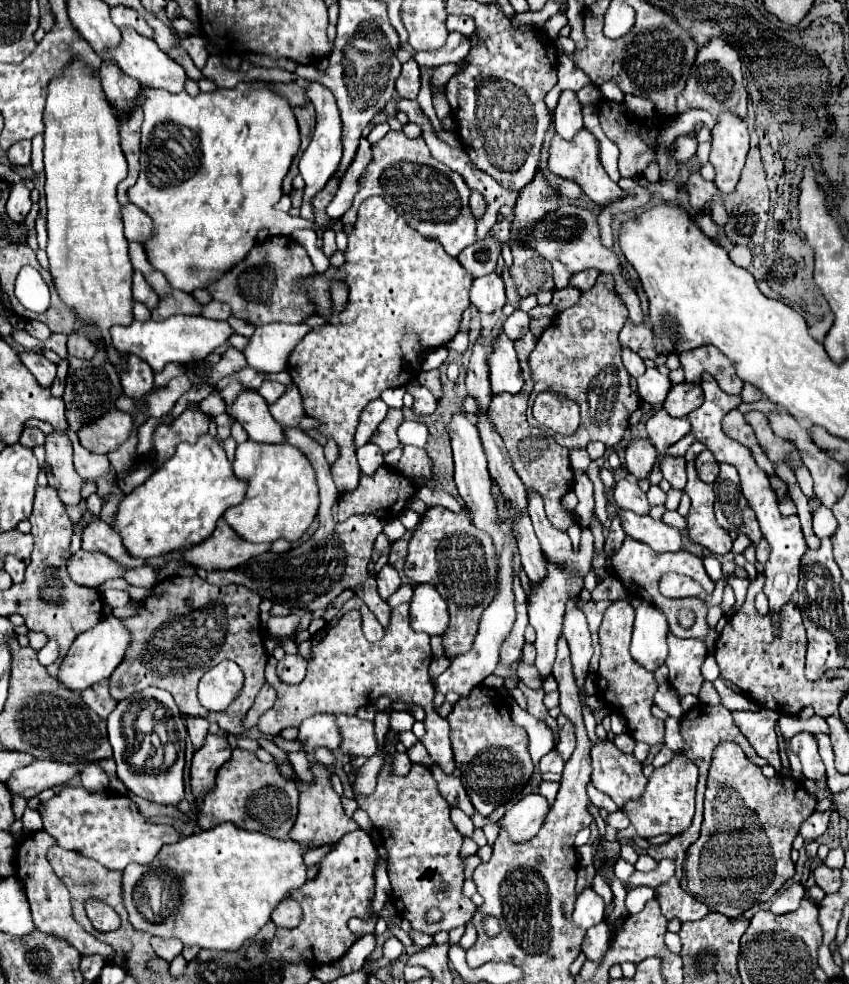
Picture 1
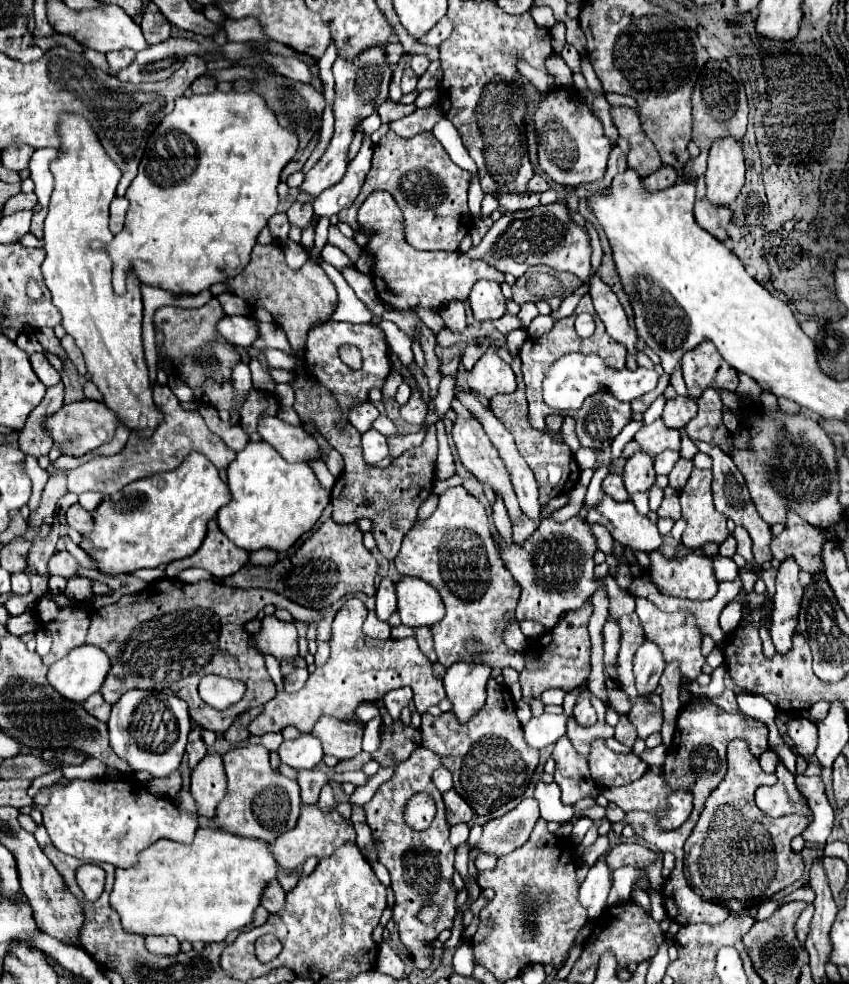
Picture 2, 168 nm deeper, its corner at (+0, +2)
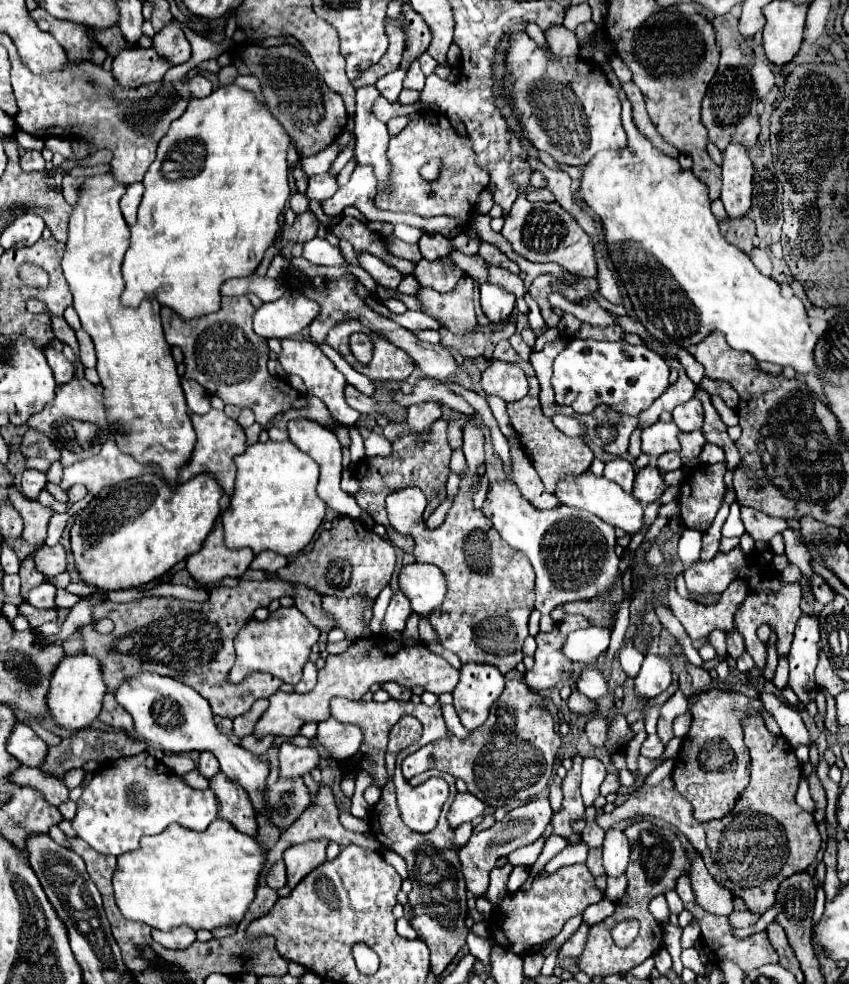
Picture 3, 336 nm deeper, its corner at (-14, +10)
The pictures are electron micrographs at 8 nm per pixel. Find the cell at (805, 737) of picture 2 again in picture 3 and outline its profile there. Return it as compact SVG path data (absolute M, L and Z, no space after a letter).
M803 613L795 627L795 639L789 651L789 687L795 691L795 695L804 704L811 719L817 715L815 707L815 693L818 688L813 679L813 671L817 667L819 657L819 625L817 617Z

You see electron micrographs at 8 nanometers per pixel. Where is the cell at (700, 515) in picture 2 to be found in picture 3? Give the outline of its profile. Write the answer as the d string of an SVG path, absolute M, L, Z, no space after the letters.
M725 463L699 465L681 485L681 519L685 527L705 533L725 499Z

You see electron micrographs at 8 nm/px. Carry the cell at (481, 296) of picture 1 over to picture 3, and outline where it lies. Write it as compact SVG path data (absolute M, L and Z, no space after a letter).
M483 283L481 285L481 307L491 323L499 323L499 321L505 321L513 313L515 297L511 297L511 293L507 293L503 287Z

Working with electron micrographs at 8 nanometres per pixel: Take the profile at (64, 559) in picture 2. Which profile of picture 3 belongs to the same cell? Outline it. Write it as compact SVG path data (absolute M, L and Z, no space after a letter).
M55 545L55 547L41 547L35 551L33 555L33 561L37 565L37 569L49 579L49 577L55 577L63 571L67 571L67 553L61 545Z

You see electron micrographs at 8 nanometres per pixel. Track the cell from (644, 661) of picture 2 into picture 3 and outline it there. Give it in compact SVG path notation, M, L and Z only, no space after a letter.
M657 653L645 655L641 671L635 679L637 693L643 695L645 699L661 695L673 681L671 673L673 673L671 661L665 655L657 655Z

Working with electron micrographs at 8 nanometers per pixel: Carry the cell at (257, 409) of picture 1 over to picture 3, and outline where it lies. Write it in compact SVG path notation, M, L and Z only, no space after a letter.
M293 419L287 423L287 431L289 431L289 439L301 449L305 451L307 455L311 455L313 461L319 463L321 467L321 477L319 477L319 485L317 485L317 493L319 497L331 507L335 509L337 513L341 515L347 515L351 519L361 519L363 515L363 509L355 503L355 499L345 493L341 487L339 487L339 481L341 481L341 471L343 471L343 465L341 465L341 443L337 439L337 435L309 419Z

